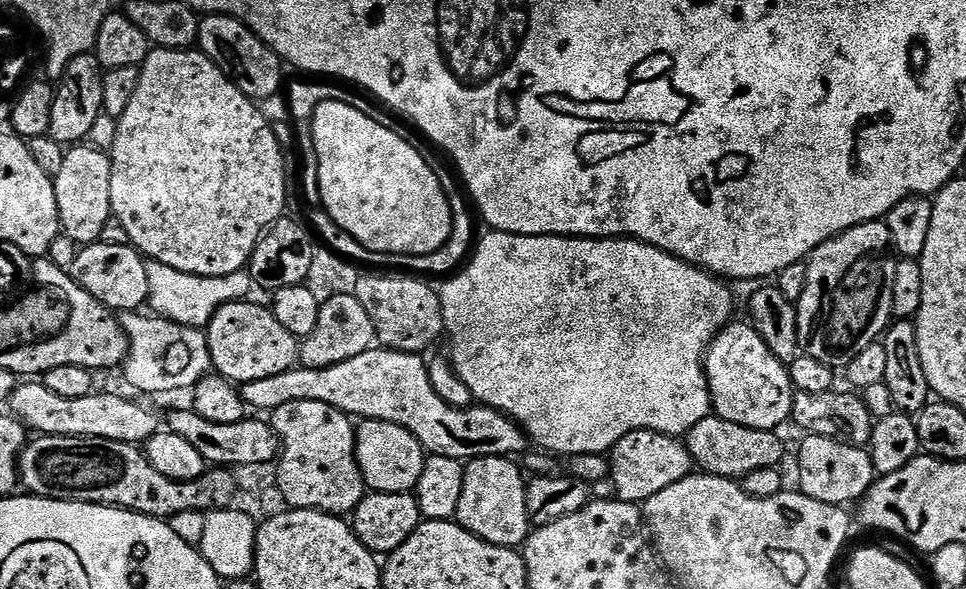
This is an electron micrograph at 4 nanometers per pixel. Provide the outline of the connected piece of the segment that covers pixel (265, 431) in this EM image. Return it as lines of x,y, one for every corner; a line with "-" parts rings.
185,406
181,412
170,413
168,420
166,416
166,424
171,431
186,438
186,442
190,442
190,446
194,446
198,454
202,454
205,465
229,470
237,470
236,468
249,470
256,465
266,466
271,460
273,463
279,457
282,447
280,435
273,430
267,419
252,419
245,418
238,422
210,422
210,418
202,418
202,414

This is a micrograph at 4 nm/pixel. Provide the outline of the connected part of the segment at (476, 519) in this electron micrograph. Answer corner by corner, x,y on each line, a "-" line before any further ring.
480,456
477,460
469,460
464,464
462,498
458,498
455,523
494,546
519,549
530,531
526,510
527,489
525,473
515,459

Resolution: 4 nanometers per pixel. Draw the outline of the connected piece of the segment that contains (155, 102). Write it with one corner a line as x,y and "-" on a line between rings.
153,47
149,51
144,63
140,65
140,77
138,78
138,90
134,90
134,98
130,98
130,106
126,106
126,110
117,119
118,138
114,142
114,146
110,150
112,158
112,177
110,178
110,202
112,203
113,217
124,227
124,232
127,239
130,241
133,248
139,250
149,261
165,264
174,270
182,270
186,274
198,274
199,276
225,276
226,274
234,274
235,272
245,271
249,267
249,260
254,254
255,247
258,246
260,239
265,236
271,226
276,223
280,217
285,215
284,207
288,204
288,172
284,169
284,152
280,149
280,140
276,137
274,129
268,125
268,120
259,112
257,101
252,100
246,94
242,94
242,90
237,86
236,81
231,76
225,74
209,56
205,56
199,50
181,50
178,48
158,48

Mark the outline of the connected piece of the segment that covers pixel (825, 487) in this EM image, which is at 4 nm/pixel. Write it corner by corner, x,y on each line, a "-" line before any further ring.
808,434
803,439
800,444
799,491
820,506
855,505
868,495
878,473
873,457
863,447
824,436

